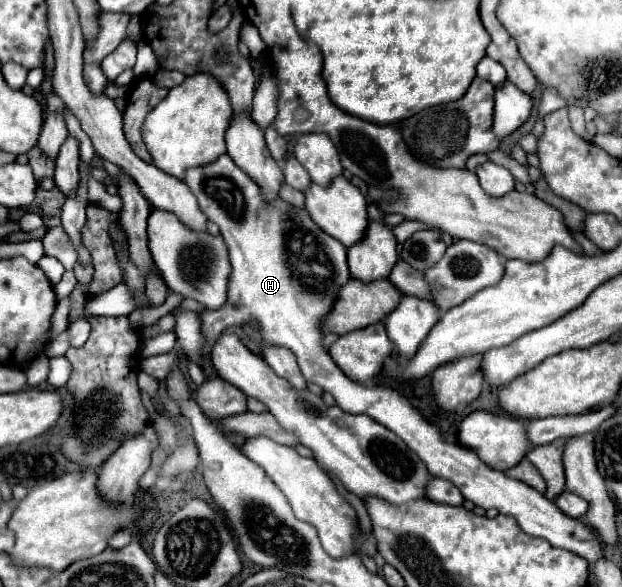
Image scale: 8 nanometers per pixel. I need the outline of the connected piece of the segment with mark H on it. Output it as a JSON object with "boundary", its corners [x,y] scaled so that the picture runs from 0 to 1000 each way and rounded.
{"boundary":[[[357,262],[341,279],[305,286],[296,310],[315,334],[331,371],[350,382],[373,450],[367,514],[354,528],[318,535],[328,569],[325,603],[338,603],[341,586],[363,559],[412,549],[418,576],[428,589],[453,589],[473,600],[486,641],[495,651],[511,654],[521,668],[534,671],[553,702],[592,705],[598,716],[630,733],[662,770],[675,777],[695,811],[707,811],[733,825],[749,852],[781,869],[797,865],[804,876],[830,882],[833,896],[846,910],[862,917],[868,913],[891,934],[916,937],[945,957],[958,957],[958,951],[971,947],[961,920],[942,893],[900,876],[897,862],[875,842],[855,835],[855,828],[817,814],[810,804],[791,801],[762,773],[762,767],[733,753],[720,756],[711,746],[707,729],[691,722],[637,661],[614,654],[576,654],[537,620],[527,596],[518,589],[518,555],[543,508],[547,487],[563,477],[556,422],[540,405],[514,392],[514,385],[502,378],[492,354],[479,354],[463,344],[457,351],[450,334],[441,344],[428,344],[418,317],[395,300],[395,293],[383,286],[367,262]]]}

